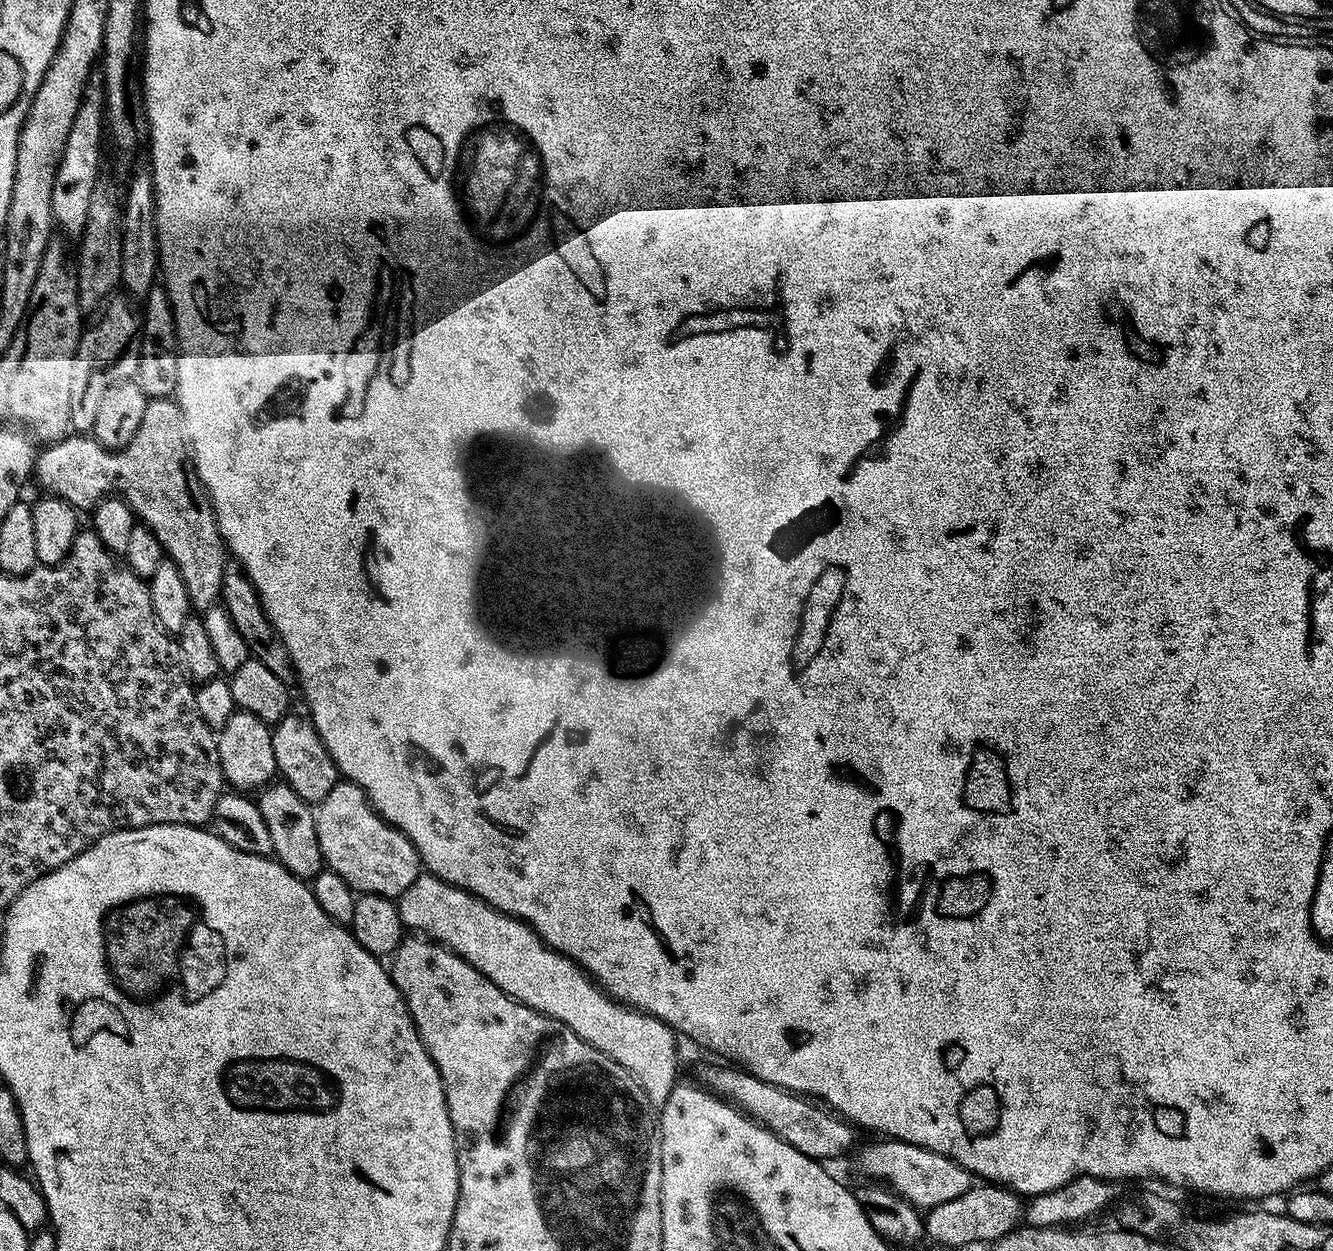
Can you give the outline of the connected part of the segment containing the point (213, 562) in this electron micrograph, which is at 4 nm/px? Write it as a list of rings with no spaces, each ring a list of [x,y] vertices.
[[[155,415],[145,416],[142,426],[134,430],[130,442],[124,448],[112,452],[104,448],[90,434],[69,434],[62,440],[47,445],[45,452],[37,455],[34,465],[34,480],[44,487],[45,493],[58,496],[77,510],[91,510],[109,494],[119,494],[139,523],[145,524],[164,547],[164,555],[172,561],[186,582],[186,594],[193,609],[203,614],[207,608],[217,607],[222,590],[222,574],[226,567],[226,545],[216,513],[212,510],[212,501],[208,499],[203,487],[198,486],[190,467],[190,453],[181,421],[156,421]]]

